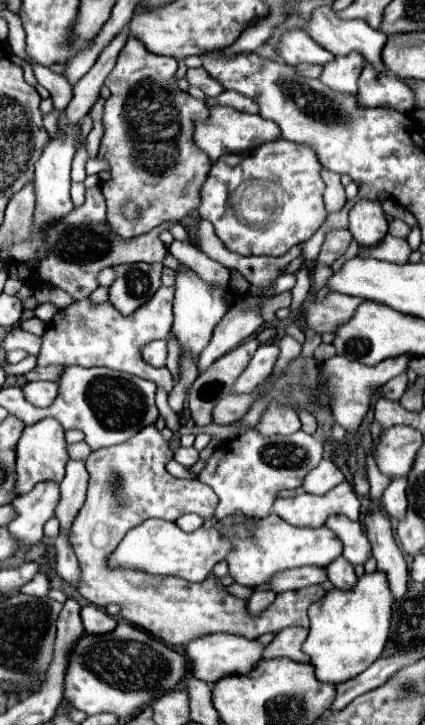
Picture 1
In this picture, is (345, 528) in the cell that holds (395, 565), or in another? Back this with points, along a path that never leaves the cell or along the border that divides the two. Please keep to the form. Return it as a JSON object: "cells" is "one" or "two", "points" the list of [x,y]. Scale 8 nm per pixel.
{"cells":"two","points":[[361,520],[362,524],[364,524],[364,530],[366,531],[367,537],[369,538],[371,544],[371,555]]}

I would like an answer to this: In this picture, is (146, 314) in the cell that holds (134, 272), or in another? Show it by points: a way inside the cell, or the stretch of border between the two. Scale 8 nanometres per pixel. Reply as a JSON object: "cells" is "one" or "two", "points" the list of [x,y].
{"cells":"two","points":[[108,300],[124,316],[131,316],[131,313],[134,313],[141,305],[147,304],[147,301],[150,301],[151,297],[162,286]]}

